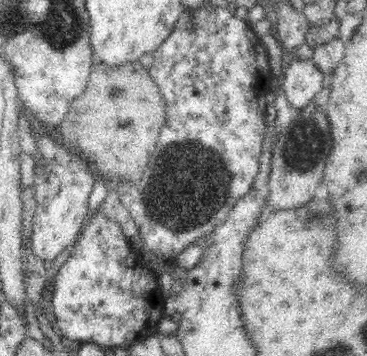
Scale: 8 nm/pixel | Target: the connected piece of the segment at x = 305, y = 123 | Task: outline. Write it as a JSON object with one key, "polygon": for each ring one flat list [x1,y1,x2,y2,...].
{"polygon":[[314,102,299,109,297,117,287,129,279,133,272,149,267,207,272,211,304,207,314,199,315,191,323,183,327,153,331,151,332,135,326,110,315,108]]}

